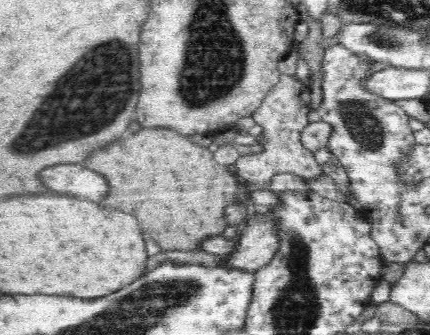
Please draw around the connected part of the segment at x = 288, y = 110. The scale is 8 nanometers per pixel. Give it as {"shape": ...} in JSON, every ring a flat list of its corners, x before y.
{"shape":[[295,75,280,76,279,82,265,95,263,102,250,116,262,128,263,139,259,153,240,156,232,169,239,178,246,180,246,188,256,191,267,188,275,174,295,174,311,180,323,175,321,165,315,161,313,151,307,150,300,139,301,131,309,124,307,114,311,110,310,87]]}

